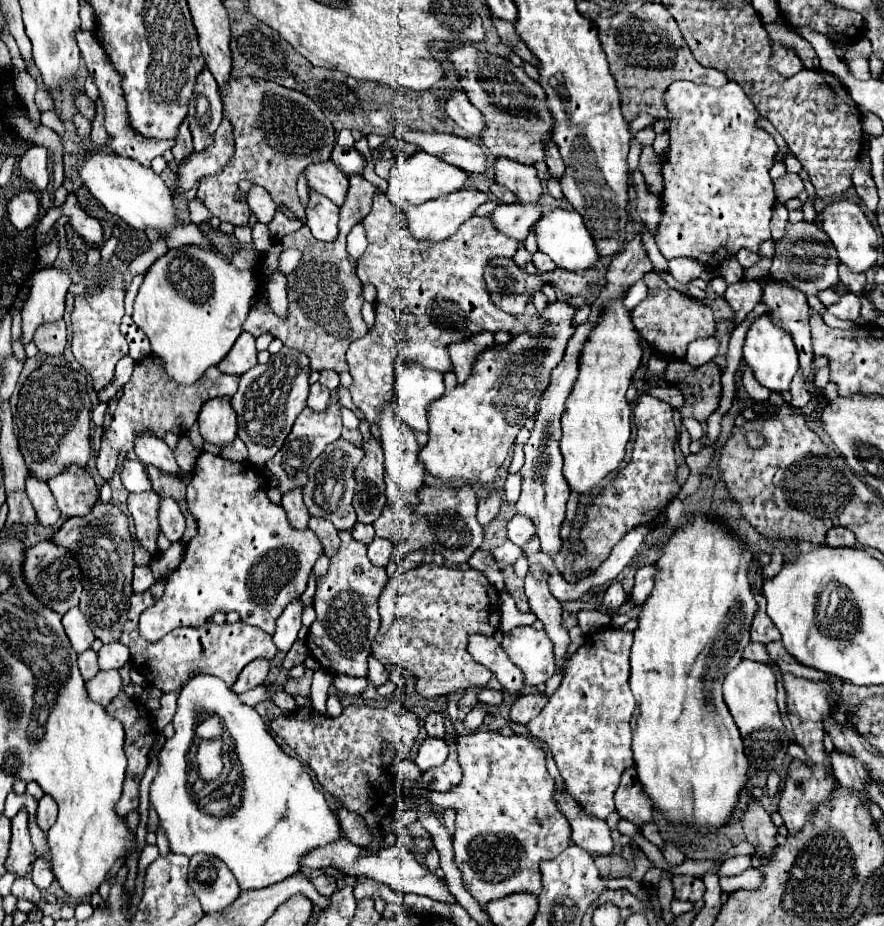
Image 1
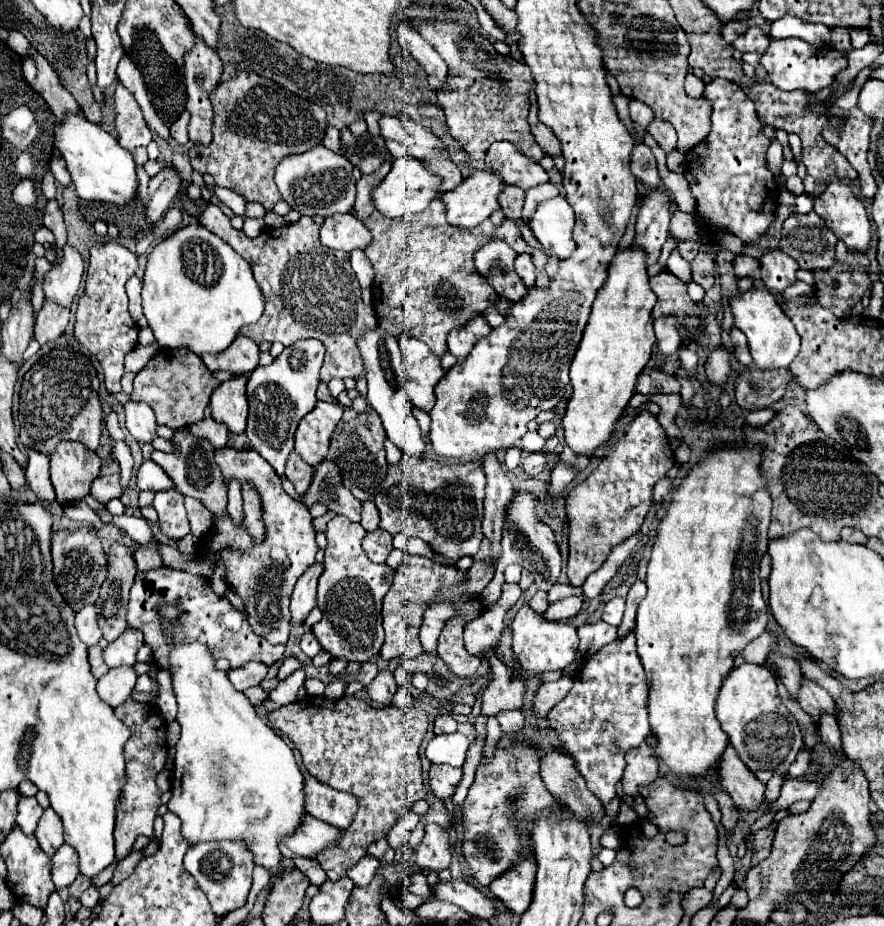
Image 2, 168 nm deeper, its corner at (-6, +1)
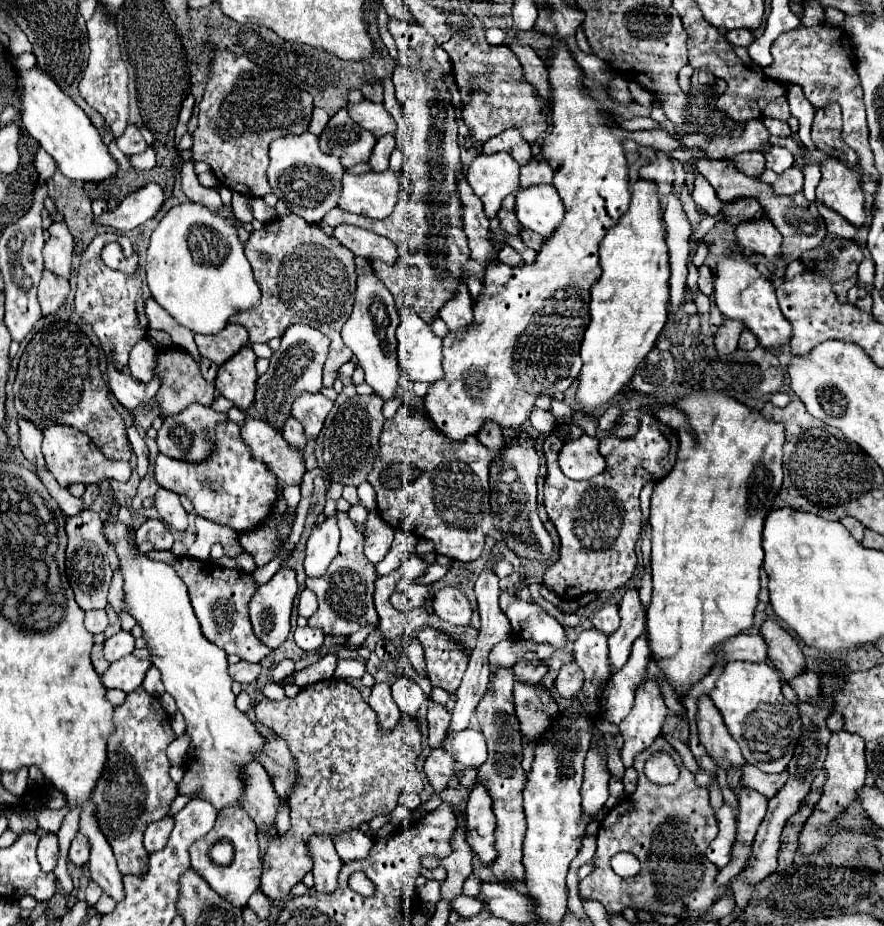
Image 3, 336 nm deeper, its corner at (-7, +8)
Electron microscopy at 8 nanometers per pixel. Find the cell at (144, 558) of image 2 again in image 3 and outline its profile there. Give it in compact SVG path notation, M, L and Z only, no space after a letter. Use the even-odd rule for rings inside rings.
M161 520L143 522L135 532L135 540L141 554L147 554L149 550L171 550L173 546L173 536Z

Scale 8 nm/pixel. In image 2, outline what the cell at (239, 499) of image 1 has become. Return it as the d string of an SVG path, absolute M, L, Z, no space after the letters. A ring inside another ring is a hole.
M230 447L216 451L216 465L222 469L226 481L232 477L240 481L252 481L262 497L264 509L264 523L268 529L266 539L260 545L254 545L246 525L236 527L230 517L222 521L214 521L214 531L204 537L204 547L200 557L210 561L212 567L216 563L224 563L228 569L228 583L238 591L244 601L248 621L260 637L270 643L286 645L290 635L290 595L298 577L314 563L314 555L318 545L314 541L316 531L312 527L312 515L306 505L294 501L284 489L280 477L274 469L262 459L258 453L250 451L236 451Z

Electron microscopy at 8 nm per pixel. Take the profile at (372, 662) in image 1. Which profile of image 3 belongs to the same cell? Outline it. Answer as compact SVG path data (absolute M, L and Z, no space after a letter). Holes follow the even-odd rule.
M377 682L371 688L369 706L377 712L377 718L379 718L379 724L383 726L383 730L393 728L397 724L397 720L401 718L399 706L397 706L397 702L393 700L393 694L391 694L389 682Z

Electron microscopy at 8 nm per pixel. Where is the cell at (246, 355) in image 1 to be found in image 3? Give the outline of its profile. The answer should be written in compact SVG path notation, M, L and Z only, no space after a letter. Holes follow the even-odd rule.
M227 324L227 330L223 330L223 334L215 334L215 338L203 338L201 334L195 334L195 344L203 358L221 366L241 348L249 346L249 332L239 324Z

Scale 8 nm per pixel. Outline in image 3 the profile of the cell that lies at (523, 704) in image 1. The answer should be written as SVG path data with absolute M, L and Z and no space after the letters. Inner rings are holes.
M567 662L567 664L561 666L553 686L555 686L555 690L559 692L561 698L571 698L583 686L583 672L579 670L579 666L575 662Z

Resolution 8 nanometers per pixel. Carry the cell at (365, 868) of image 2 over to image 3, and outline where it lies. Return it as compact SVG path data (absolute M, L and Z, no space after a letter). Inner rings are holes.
M351 830L351 834L341 834L333 840L335 850L343 862L365 860L373 848L373 840L365 836L361 830Z

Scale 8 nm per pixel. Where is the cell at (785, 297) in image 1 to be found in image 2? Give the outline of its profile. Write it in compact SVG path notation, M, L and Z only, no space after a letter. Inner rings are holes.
M772 249L762 255L762 281L770 291L784 291L796 281L798 263L786 257L780 249Z

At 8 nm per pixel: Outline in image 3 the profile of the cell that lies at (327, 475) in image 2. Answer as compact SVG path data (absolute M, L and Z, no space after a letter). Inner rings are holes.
M353 504L351 508L349 508L349 518L357 524L357 528L363 532L363 526L365 526L365 518L367 518L367 510L361 506L361 504Z

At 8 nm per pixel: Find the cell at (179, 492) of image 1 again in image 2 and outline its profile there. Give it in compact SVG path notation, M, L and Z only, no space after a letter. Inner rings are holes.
M176 429L174 437L174 451L172 453L162 453L162 451L154 451L152 459L172 477L176 489L182 495L190 495L198 501L204 503L204 507L218 519L222 517L222 513L226 511L226 503L228 503L228 485L226 481L222 481L222 471L218 469L218 465L214 465L214 451L216 447L206 439L206 437L196 437L190 433L190 429Z

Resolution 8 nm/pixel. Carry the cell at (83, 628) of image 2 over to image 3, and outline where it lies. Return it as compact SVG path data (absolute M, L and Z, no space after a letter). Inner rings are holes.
M87 610L85 612L85 628L91 632L91 634L99 634L107 628L109 620L107 620L107 614L105 610Z

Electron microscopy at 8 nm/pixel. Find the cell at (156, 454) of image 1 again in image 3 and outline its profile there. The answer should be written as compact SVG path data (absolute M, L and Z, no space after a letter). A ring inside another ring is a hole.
M111 364L107 366L107 378L109 378L109 386L111 386L113 396L131 414L135 414L135 410L143 410L159 390L159 378L153 378L149 384L143 384L125 372L115 370Z

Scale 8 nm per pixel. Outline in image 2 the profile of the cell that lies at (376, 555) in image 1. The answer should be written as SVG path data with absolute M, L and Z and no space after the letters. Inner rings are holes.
M378 527L378 529L374 529L374 531L370 531L370 533L364 535L362 549L364 549L364 553L368 555L368 559L372 563L384 563L386 557L388 557L388 553L394 549L392 535Z

